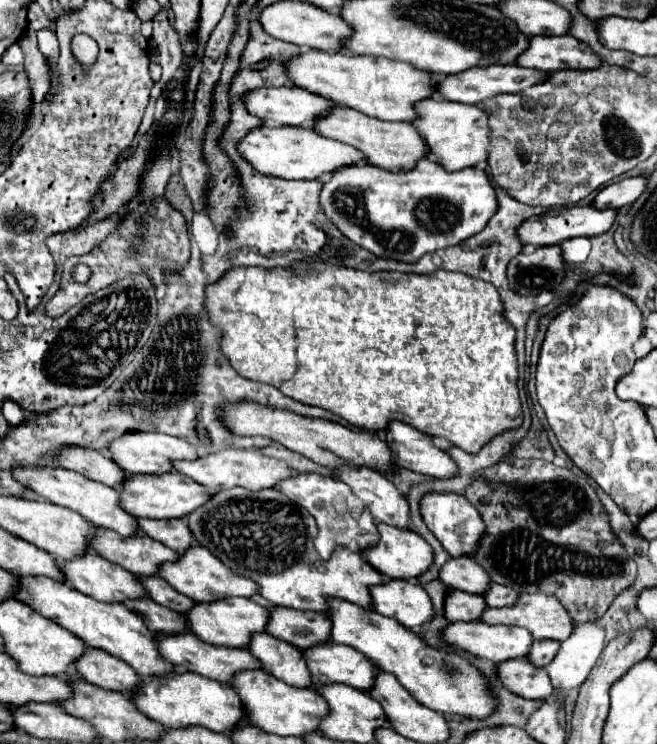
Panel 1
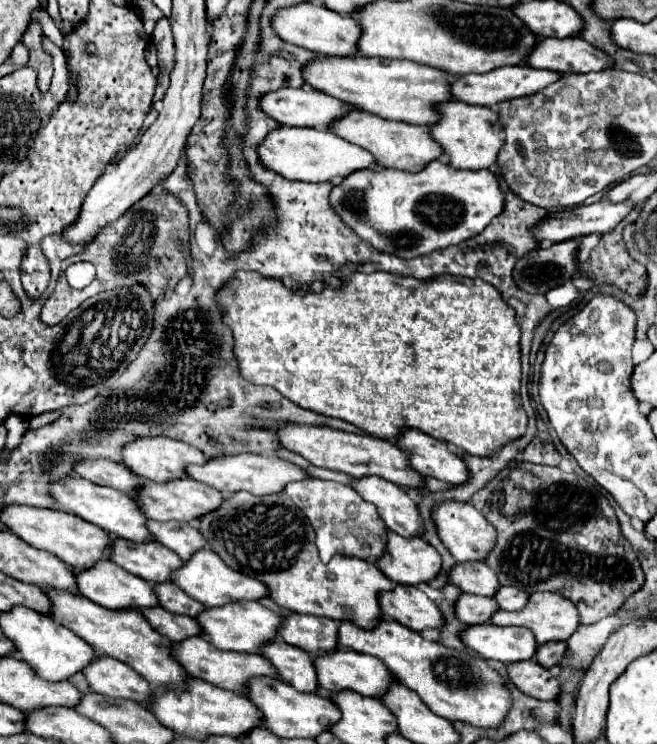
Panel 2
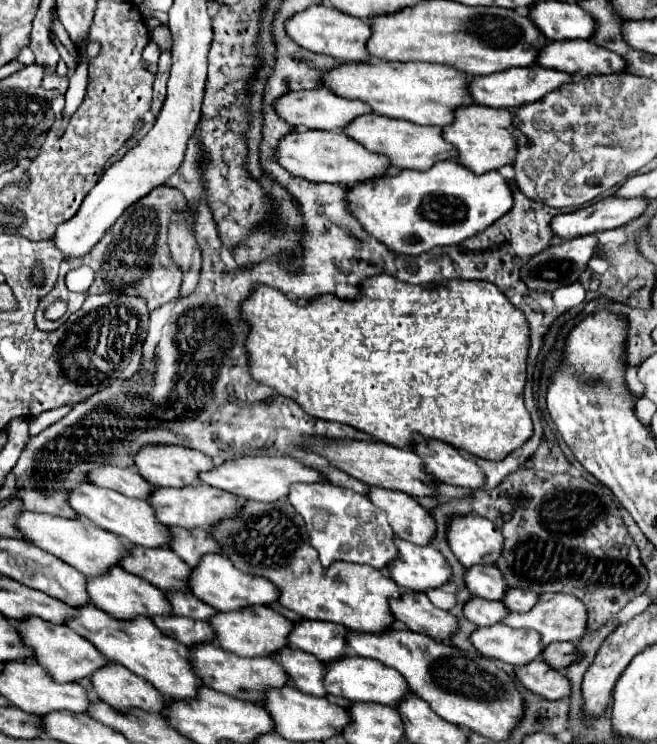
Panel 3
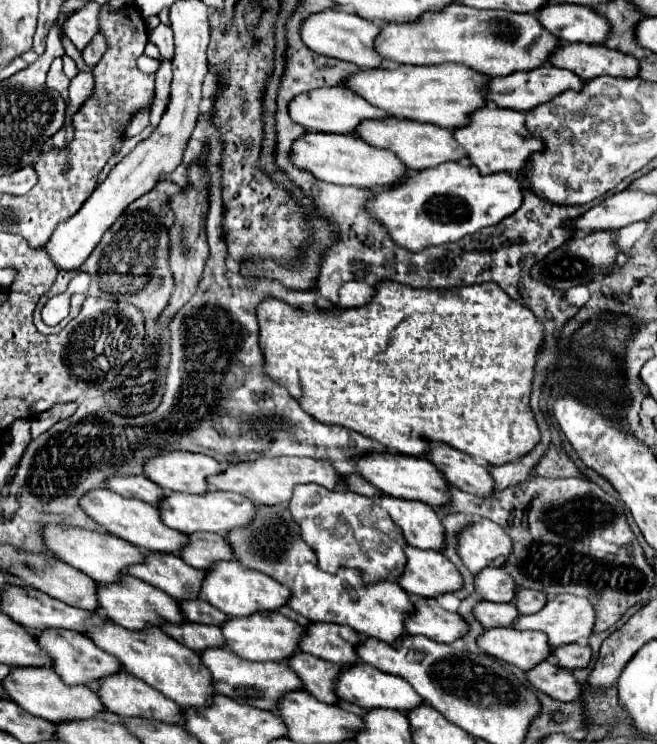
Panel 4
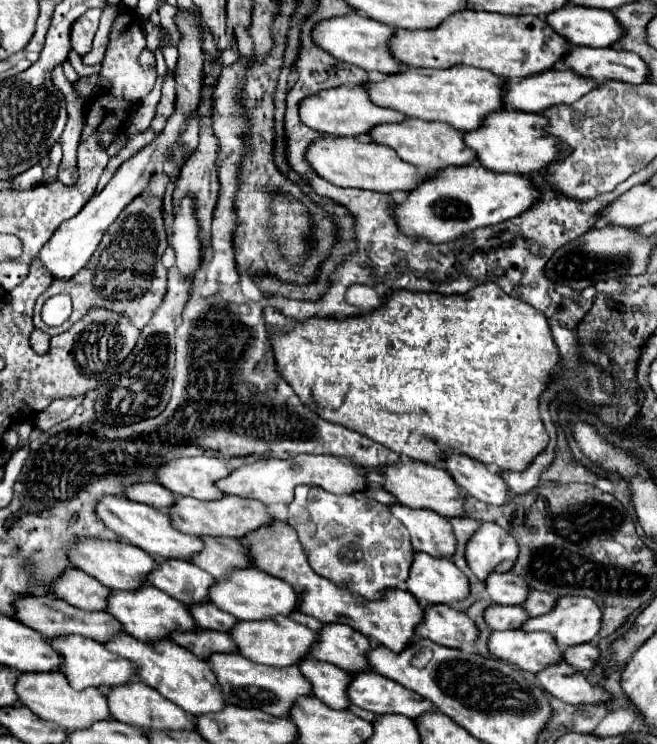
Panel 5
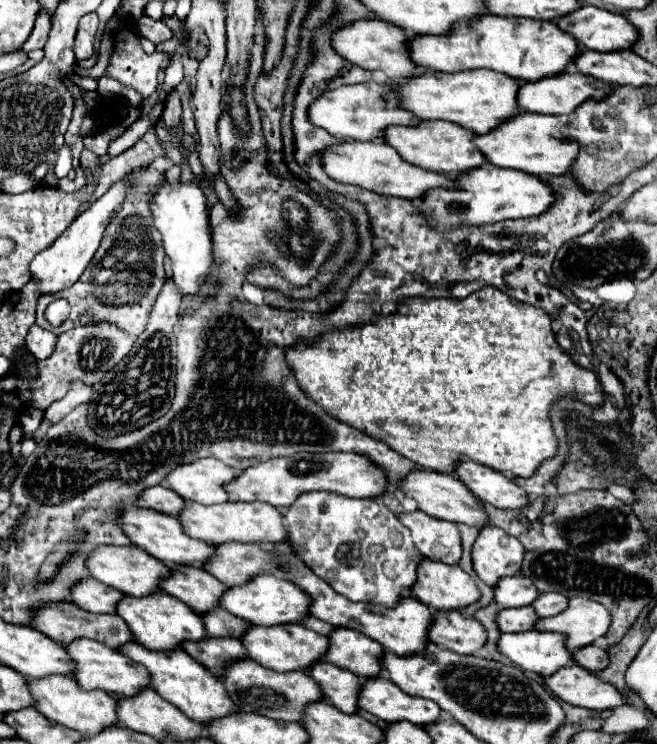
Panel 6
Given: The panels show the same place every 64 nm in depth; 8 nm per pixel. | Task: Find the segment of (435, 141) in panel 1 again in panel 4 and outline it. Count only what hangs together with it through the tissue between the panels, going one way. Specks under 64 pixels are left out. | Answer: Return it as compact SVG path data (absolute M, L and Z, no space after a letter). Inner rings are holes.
M482 106L468 116L468 124L452 130L454 140L466 150L470 164L474 164L482 174L492 174L500 170L522 170L528 156L540 150L542 142L534 138L524 128L524 114L516 110L504 110L494 106Z

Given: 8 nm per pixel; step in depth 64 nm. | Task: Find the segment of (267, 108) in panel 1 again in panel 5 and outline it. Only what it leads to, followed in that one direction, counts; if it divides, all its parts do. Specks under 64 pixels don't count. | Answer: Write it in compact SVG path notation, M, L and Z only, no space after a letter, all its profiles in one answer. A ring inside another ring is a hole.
M338 86L330 90L320 90L314 96L304 98L298 104L298 116L300 120L318 132L324 132L328 136L358 136L368 134L368 130L376 124L384 122L402 122L404 114L392 112L390 108L380 108L368 100L368 94L364 92L364 86Z

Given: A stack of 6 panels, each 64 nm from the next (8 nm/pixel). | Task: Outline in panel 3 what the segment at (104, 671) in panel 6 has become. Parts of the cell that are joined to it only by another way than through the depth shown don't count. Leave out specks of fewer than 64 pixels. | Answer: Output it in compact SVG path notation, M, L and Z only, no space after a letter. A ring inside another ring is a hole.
M28 616L24 620L16 620L16 632L20 634L22 642L32 650L32 662L40 664L56 682L74 682L84 676L90 676L94 670L104 666L108 660L96 650L94 644L66 628L64 624L52 624L40 620L38 616Z

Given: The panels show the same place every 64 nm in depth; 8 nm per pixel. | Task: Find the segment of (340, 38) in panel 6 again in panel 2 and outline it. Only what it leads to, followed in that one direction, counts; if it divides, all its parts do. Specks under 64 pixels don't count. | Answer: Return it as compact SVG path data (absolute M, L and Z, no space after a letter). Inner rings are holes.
M300 2L300 4L286 6L286 8L278 8L274 18L272 18L272 30L284 42L302 46L306 50L312 50L312 52L324 54L324 56L354 54L356 42L358 42L360 32L362 32L354 18L342 16L338 12L332 12L332 10L318 6L318 4L312 4L312 2Z

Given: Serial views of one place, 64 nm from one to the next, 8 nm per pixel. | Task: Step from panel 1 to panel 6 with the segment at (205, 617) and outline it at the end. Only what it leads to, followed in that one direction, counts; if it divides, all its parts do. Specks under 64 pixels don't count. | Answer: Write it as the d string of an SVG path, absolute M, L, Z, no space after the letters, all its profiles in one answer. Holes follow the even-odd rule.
M250 624L242 636L240 642L244 644L248 658L256 660L258 664L278 670L278 672L290 672L290 670L306 670L308 664L314 664L320 660L328 646L328 636L316 634L314 630L304 628L302 624L276 624L276 626L254 626Z

